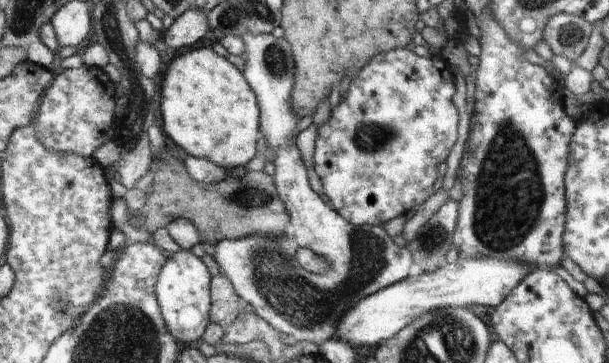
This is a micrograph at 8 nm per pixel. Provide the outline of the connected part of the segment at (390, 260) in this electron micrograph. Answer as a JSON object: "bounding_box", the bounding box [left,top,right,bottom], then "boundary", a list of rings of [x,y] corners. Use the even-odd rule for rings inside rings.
{"bounding_box":[213,26,413,344],"boundary":[[[282,26],[274,28],[270,35],[253,35],[245,34],[241,35],[240,38],[245,42],[245,53],[242,58],[245,60],[245,68],[243,74],[245,78],[248,78],[250,86],[256,92],[258,106],[261,107],[261,129],[262,134],[265,138],[265,144],[267,145],[267,154],[272,155],[272,164],[274,165],[275,173],[273,174],[274,182],[276,182],[277,190],[280,192],[281,201],[285,203],[287,209],[289,210],[290,220],[292,224],[292,230],[286,235],[275,236],[274,233],[268,235],[254,235],[253,237],[248,238],[239,238],[239,239],[222,239],[220,242],[215,244],[215,252],[213,258],[218,263],[221,274],[226,275],[226,278],[230,279],[230,282],[233,283],[233,286],[236,288],[237,293],[242,298],[242,301],[246,304],[252,306],[253,311],[260,317],[262,320],[265,320],[286,336],[290,336],[290,342],[314,342],[314,344],[320,344],[326,342],[328,339],[336,338],[338,324],[342,322],[342,318],[346,317],[346,314],[352,310],[353,306],[357,304],[358,301],[364,300],[366,297],[371,294],[377,293],[380,289],[385,289],[389,287],[390,284],[400,282],[408,278],[410,272],[412,272],[413,266],[413,254],[408,250],[406,245],[398,246],[393,242],[392,237],[386,233],[383,225],[370,226],[370,225],[355,225],[349,220],[344,220],[341,214],[336,214],[334,210],[330,210],[322,198],[310,188],[308,184],[308,176],[306,176],[306,168],[304,168],[304,162],[300,158],[300,152],[296,148],[296,134],[298,134],[298,121],[300,120],[299,116],[296,114],[295,106],[293,105],[293,90],[295,85],[295,73],[297,78],[297,70],[295,69],[295,60],[293,54],[291,53],[290,43],[284,38],[285,32]],[[304,247],[312,250],[312,252],[318,253],[318,256],[322,256],[329,262],[329,270],[324,274],[316,274],[307,271],[304,267],[301,267],[297,262],[296,253],[297,248]]]}

